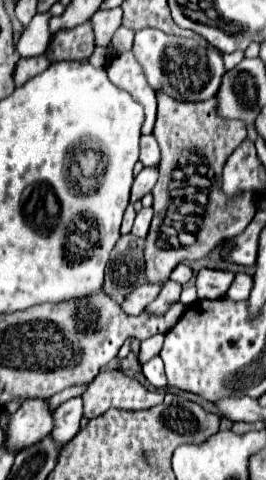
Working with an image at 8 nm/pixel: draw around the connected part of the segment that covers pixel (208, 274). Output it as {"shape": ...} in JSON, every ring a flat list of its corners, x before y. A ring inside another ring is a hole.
{"shape":[[202,268,196,276,196,288,200,300,216,300,226,294,228,286,234,280,234,272,228,270,210,270]]}

